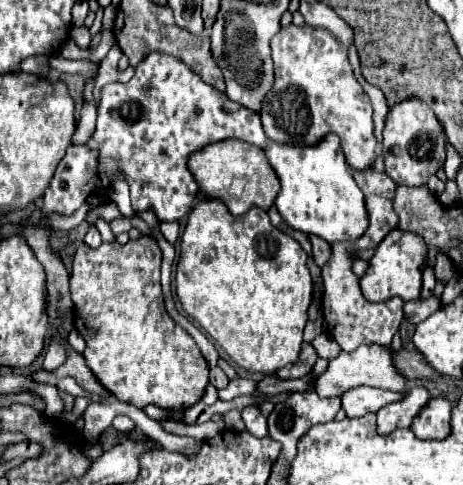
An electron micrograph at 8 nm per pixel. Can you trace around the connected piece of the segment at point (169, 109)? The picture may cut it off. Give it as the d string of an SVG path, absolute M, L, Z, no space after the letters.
M150 53L146 59L136 67L134 77L128 83L110 83L100 89L100 103L98 103L98 119L92 137L84 145L72 145L64 159L58 163L58 169L44 191L42 199L44 205L40 213L48 215L74 215L76 209L86 201L88 195L106 191L118 173L126 175L130 187L130 199L134 211L154 209L160 221L178 221L190 209L198 195L198 183L188 169L188 159L192 153L200 151L204 145L224 141L224 139L242 139L260 149L266 147L268 137L264 135L262 123L258 113L230 101L226 93L206 85L186 63L178 57L168 53Z

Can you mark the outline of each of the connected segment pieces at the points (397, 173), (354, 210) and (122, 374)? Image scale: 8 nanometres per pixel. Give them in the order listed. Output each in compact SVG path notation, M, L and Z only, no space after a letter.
M412 97L396 103L384 121L384 141L382 141L382 157L384 157L384 173L394 179L398 185L420 187L436 175L436 171L444 165L446 159L446 137L440 121L434 117L432 109Z
M328 135L324 141L312 147L278 145L268 141L266 157L282 183L276 207L292 229L306 235L316 235L330 245L340 241L354 241L366 233L368 211L364 205L364 195L344 159L338 135Z
M140 237L136 241L128 241L126 245L120 245L120 243L102 243L98 249L90 249L86 247L84 243L76 249L76 255L74 255L74 261L72 261L72 275L70 275L70 297L74 301L74 327L76 331L84 337L86 341L86 351L84 351L84 361L88 365L88 369L94 373L94 377L98 379L98 383L110 391L118 401L124 401L124 403L130 403L134 407L146 407L146 405L158 405L158 407L164 407L168 411L172 409L188 409L192 407L194 403L198 403L204 395L204 389L208 385L208 363L206 359L202 357L196 341L180 327L176 325L170 315L166 313L166 307L164 307L164 297L162 297L162 289L160 289L160 261L162 261L162 251L158 247L158 243L150 237Z

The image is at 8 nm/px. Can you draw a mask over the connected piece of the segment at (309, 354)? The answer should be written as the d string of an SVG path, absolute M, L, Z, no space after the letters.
M302 343L302 353L300 353L298 361L294 365L286 365L286 367L278 369L276 377L280 377L280 379L300 379L300 377L306 377L312 371L316 359L318 359L318 355L316 355L314 347L310 343Z

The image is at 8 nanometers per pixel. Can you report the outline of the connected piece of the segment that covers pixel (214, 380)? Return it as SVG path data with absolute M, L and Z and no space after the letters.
M212 367L212 369L210 369L210 383L212 383L216 389L226 387L228 381L230 381L230 379L226 377L226 373L224 373L220 367Z

